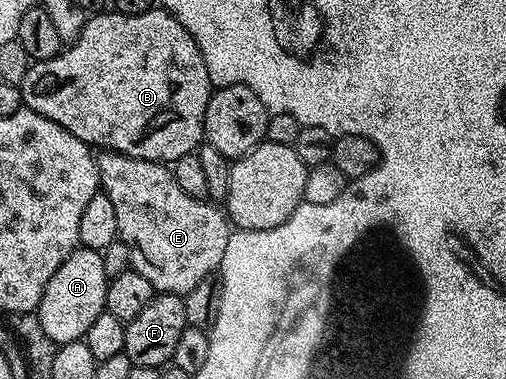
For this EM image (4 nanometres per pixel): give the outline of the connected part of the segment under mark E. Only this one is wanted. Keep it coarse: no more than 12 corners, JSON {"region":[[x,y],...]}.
{"region":[[97,162],[131,267],[186,297],[232,233],[170,166]]}

